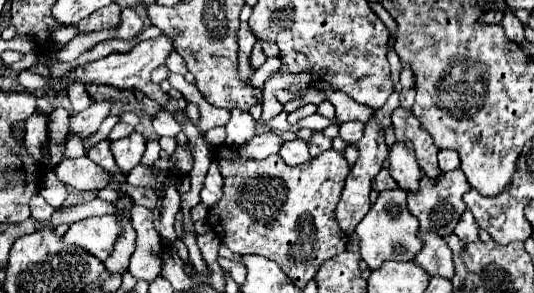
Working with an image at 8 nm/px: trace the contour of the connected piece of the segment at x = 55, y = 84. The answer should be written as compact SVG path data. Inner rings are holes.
M161 35L161 37L157 37L157 39L147 39L147 41L139 41L129 53L113 53L113 55L107 55L107 57L103 57L103 59L99 59L99 61L93 61L93 63L87 63L87 65L79 65L79 67L75 67L75 69L71 69L71 71L67 71L67 73L63 73L61 77L55 77L47 67L45 69L41 69L41 75L47 79L47 83L45 83L45 89L49 89L49 91L67 91L67 87L69 85L73 85L73 83L83 83L83 85L109 85L109 87L115 87L115 89L139 89L139 91L143 91L149 99L153 99L153 101L157 101L159 105L161 105L161 109L165 109L167 113L175 113L175 109L185 109L185 99L181 101L181 99L173 99L167 95L167 91L163 91L157 83L153 83L151 81L151 71L155 69L155 67L159 67L159 65L163 65L165 63L165 59L167 59L167 55L173 51L175 47L173 47L173 43L171 43L171 39L167 37L167 35Z

